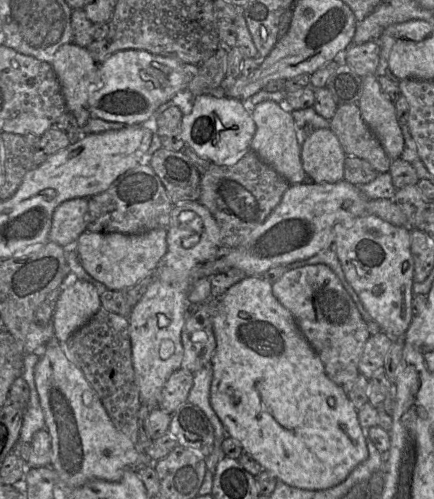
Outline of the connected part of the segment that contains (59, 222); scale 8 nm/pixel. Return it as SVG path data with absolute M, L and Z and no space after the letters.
M73 198L54 210L48 241L67 250L76 248L76 241L88 224L88 198Z

